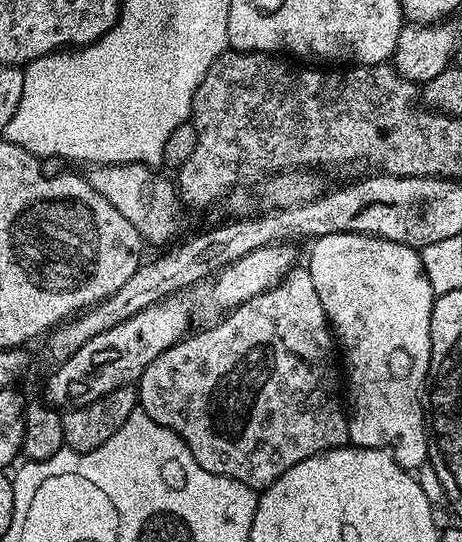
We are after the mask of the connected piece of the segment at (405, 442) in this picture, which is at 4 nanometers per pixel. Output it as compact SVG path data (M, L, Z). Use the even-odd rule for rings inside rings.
M331 234L315 239L311 243L312 251L308 254L306 268L310 272L310 280L314 280L314 288L318 292L318 300L322 300L322 308L328 317L329 327L335 341L345 346L344 354L352 367L346 370L346 390L352 393L350 398L350 417L348 419L348 441L351 445L362 448L374 448L375 450L387 450L394 456L394 460L403 470L416 472L429 461L428 440L429 427L426 425L426 402L422 395L426 390L428 369L432 359L432 345L430 344L430 316L432 315L432 303L434 295L430 288L430 280L426 278L426 272L420 259L420 250L398 244L394 240L375 238L369 234Z

